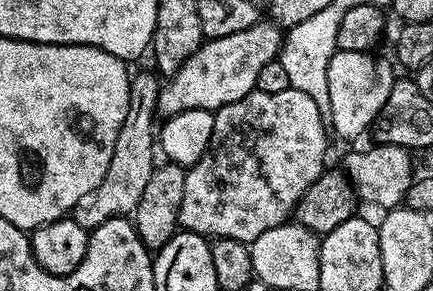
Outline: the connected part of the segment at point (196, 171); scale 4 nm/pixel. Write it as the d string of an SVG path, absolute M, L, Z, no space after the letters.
M290 89L286 92L262 92L261 90L251 90L242 100L234 100L234 104L226 104L214 113L213 135L210 136L209 146L204 155L196 163L187 167L186 170L186 192L182 192L182 208L180 209L180 226L183 229L202 234L205 238L229 238L243 243L251 244L256 237L275 229L276 226L287 223L293 217L298 200L318 180L318 176L324 173L328 158L328 138L329 131L326 129L326 120L318 112L318 104L306 96L306 92L298 92Z

